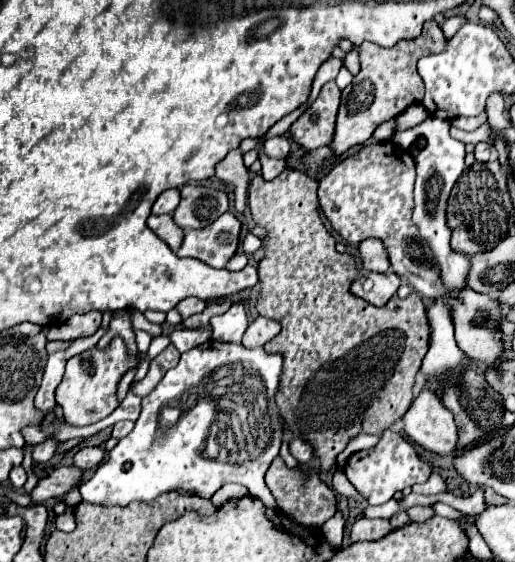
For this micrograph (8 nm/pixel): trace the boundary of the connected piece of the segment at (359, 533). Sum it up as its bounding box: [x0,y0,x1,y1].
[350,517,392,543]

